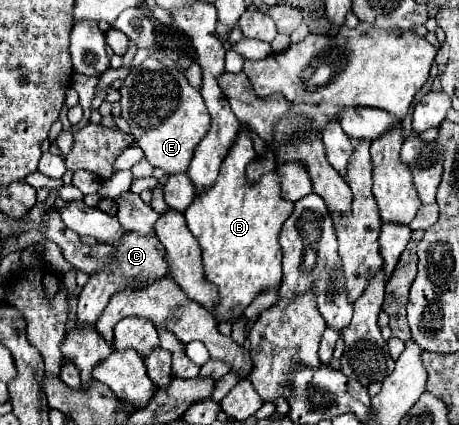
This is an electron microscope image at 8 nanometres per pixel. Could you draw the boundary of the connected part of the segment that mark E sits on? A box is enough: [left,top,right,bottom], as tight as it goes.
[119,57,209,175]

